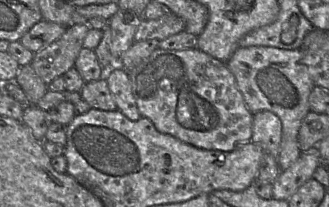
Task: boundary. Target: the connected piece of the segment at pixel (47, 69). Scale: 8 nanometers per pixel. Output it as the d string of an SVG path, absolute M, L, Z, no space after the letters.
M86 23L67 27L59 39L34 54L30 65L46 85L75 67L76 59L90 28Z

